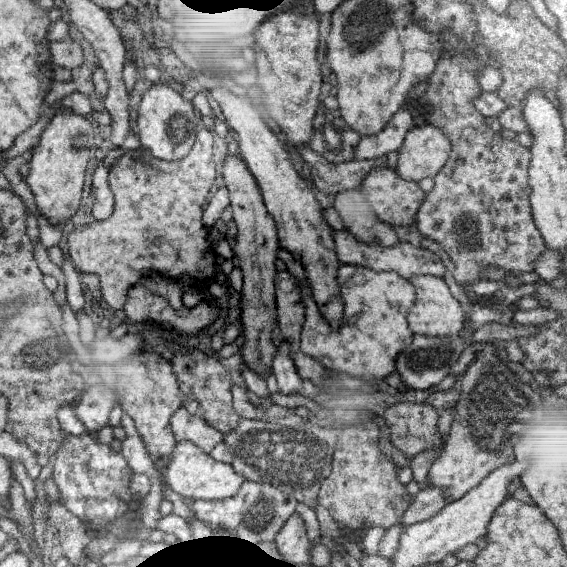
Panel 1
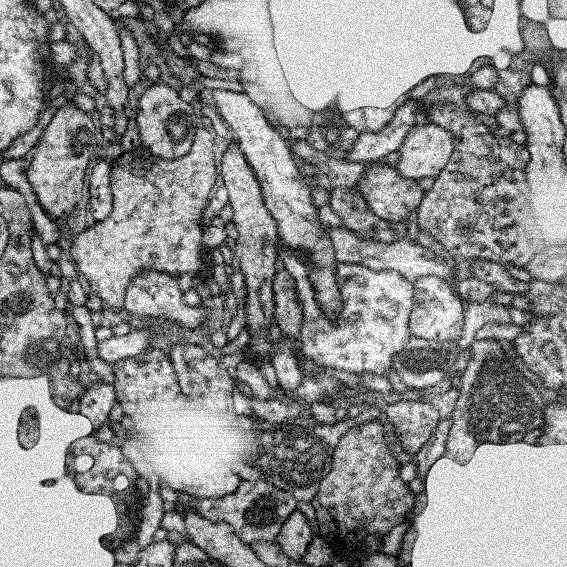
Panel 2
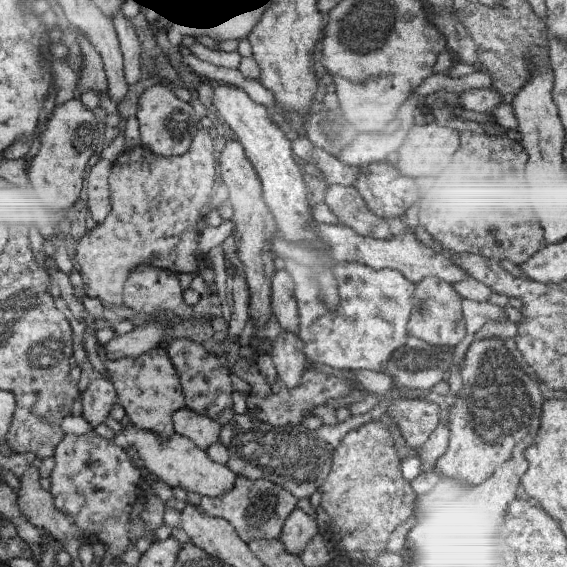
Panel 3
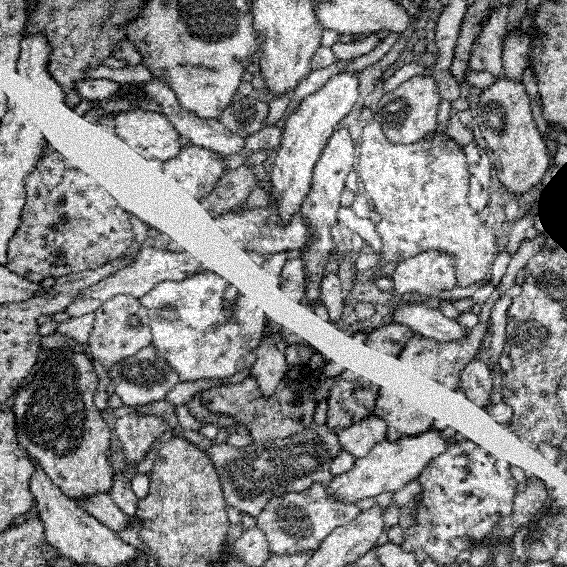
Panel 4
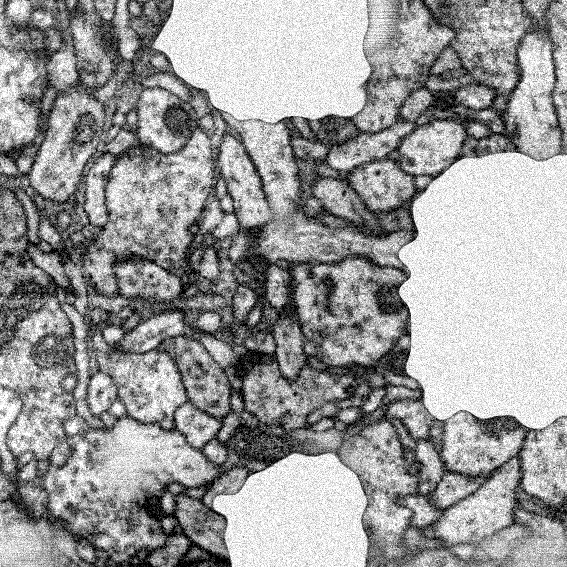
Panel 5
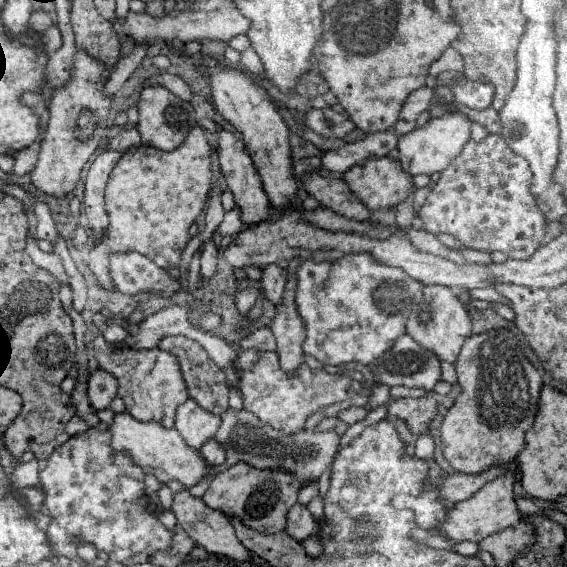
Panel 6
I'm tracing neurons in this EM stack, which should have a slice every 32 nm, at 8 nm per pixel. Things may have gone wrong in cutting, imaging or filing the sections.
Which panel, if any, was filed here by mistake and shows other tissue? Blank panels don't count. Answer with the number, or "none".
none

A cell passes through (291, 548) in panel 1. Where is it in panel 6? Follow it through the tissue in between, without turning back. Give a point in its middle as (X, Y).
(300, 523)

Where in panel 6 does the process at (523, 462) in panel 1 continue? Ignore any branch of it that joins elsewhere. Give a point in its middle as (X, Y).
(492, 509)

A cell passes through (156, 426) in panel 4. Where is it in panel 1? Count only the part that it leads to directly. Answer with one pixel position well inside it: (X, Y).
(414, 427)

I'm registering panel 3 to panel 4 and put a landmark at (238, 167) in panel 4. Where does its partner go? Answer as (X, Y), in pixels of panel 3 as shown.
(338, 180)

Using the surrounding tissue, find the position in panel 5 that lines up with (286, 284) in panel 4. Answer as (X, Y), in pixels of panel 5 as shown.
(287, 294)

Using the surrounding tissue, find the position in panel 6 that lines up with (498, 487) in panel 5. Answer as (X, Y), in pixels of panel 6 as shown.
(498, 487)

